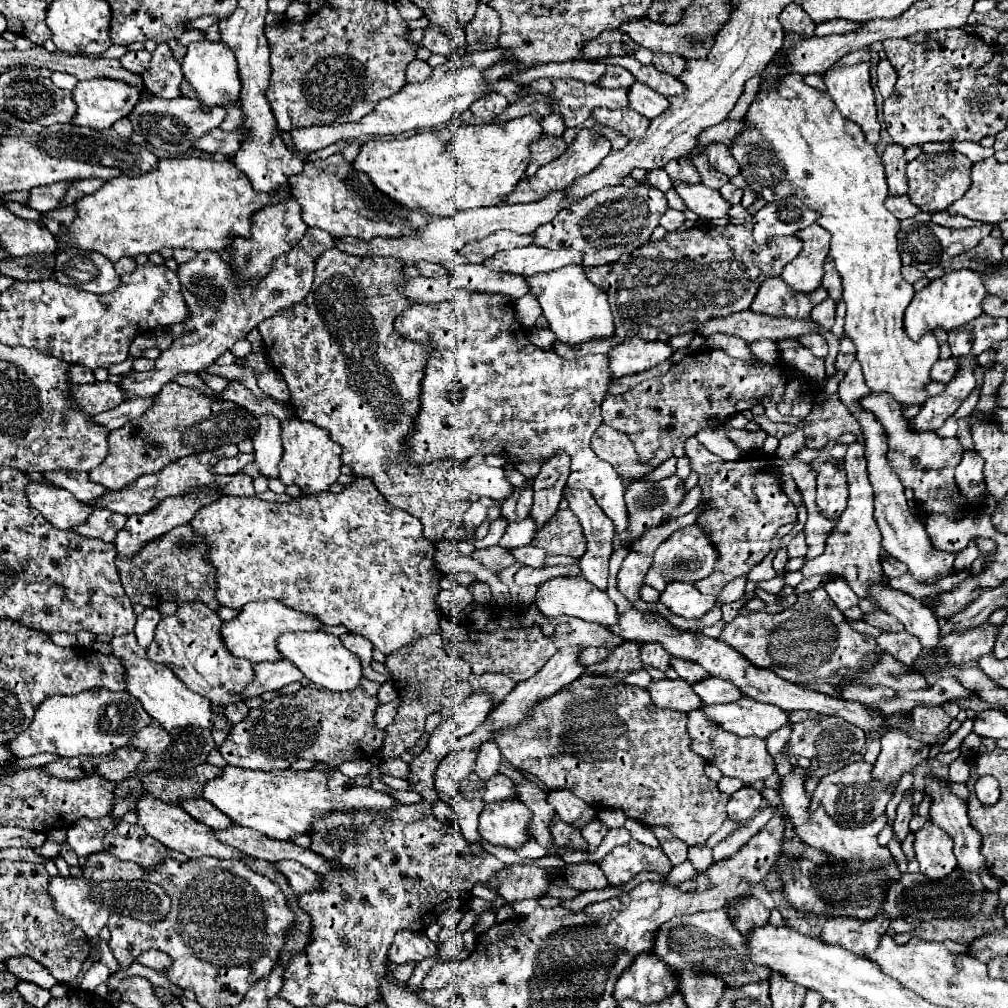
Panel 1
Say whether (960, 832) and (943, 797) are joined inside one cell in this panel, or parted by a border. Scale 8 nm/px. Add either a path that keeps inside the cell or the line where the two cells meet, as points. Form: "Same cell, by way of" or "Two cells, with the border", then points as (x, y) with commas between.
Same cell, by way of (951, 814)

